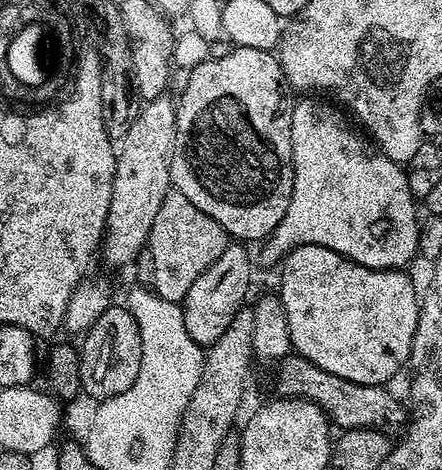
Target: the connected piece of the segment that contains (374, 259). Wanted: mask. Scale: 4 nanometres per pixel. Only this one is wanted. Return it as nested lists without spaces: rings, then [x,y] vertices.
[[[326,98],[300,99],[303,100],[291,107],[293,193],[289,197],[289,209],[285,209],[285,217],[281,217],[277,229],[273,229],[273,233],[268,235],[260,246],[264,247],[260,249],[259,255],[257,251],[258,266],[260,263],[263,267],[278,268],[283,262],[283,257],[294,247],[321,245],[369,269],[397,271],[406,268],[406,263],[411,258],[414,260],[419,250],[421,222],[421,215],[415,212],[417,200],[409,189],[406,170],[372,146],[358,130],[355,132],[351,128],[352,120],[346,114],[343,116],[333,104],[326,103],[323,100]]]

